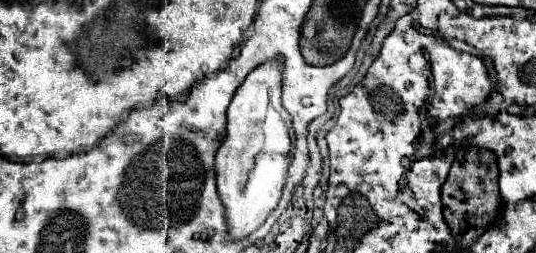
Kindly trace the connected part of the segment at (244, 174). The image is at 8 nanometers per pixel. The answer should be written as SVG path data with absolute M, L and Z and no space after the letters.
M262 63L238 87L228 107L228 135L216 153L216 179L232 237L246 237L258 229L282 195L292 147L292 121L280 103L280 87L280 63Z

